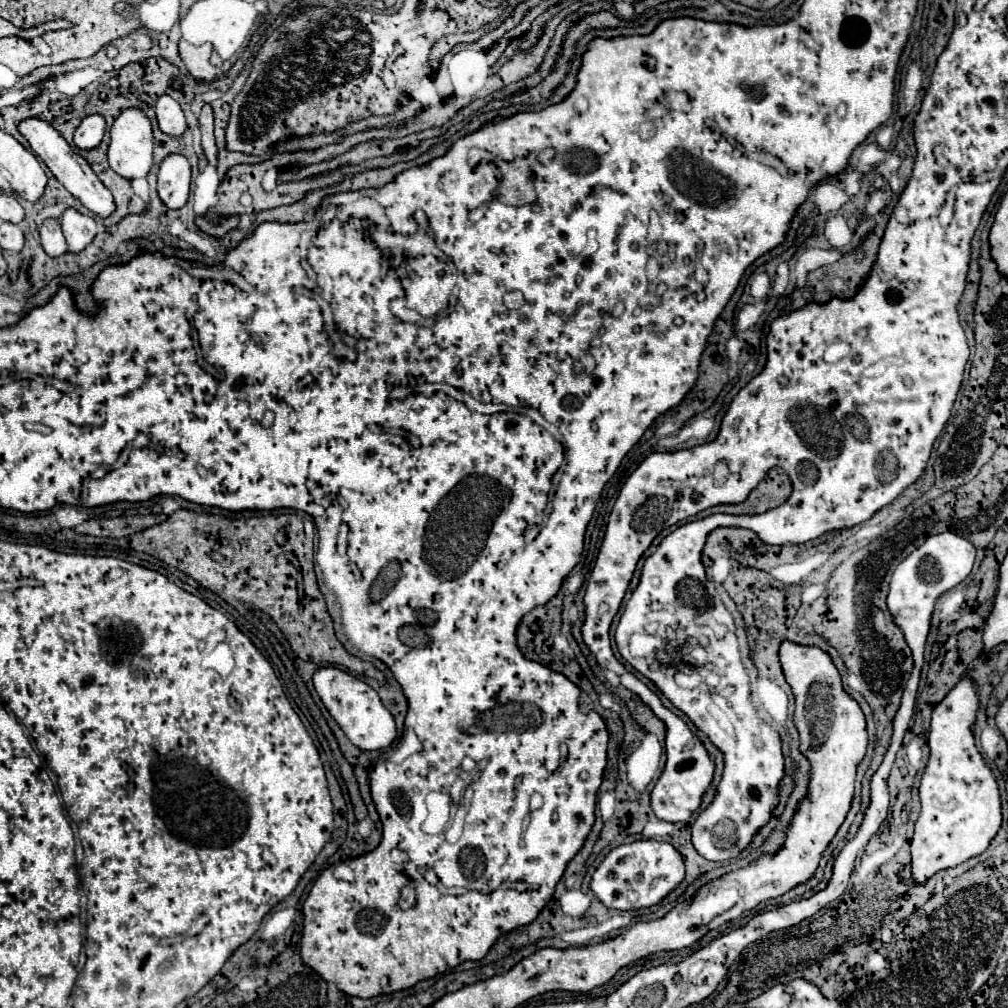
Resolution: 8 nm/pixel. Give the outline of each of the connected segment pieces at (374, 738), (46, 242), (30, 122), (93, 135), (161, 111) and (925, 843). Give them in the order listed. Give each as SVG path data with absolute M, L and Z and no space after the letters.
M323 666L323 668L315 670L313 686L315 686L321 702L329 710L329 714L333 714L339 728L345 732L345 736L357 748L361 748L361 750L385 750L385 748L391 746L391 742L397 736L395 720L389 714L389 710L383 708L379 694L369 684L359 682L359 678L345 674L339 668Z
M45 220L39 232L41 232L41 246L51 258L63 256L67 252L67 242L63 238L63 232L57 220Z
M27 118L19 124L19 130L21 134L29 140L33 152L47 164L47 168L53 172L53 176L91 212L95 212L97 216L101 218L107 218L115 212L115 200L113 200L113 194L105 188L105 184L95 176L95 172L91 170L91 166L79 158L79 154L75 154L71 150L71 146L65 142L65 138L49 124L49 122L43 122L39 118Z
M99 114L87 116L75 130L75 146L79 150L93 150L101 144L105 134L105 118Z
M161 96L157 100L157 124L161 132L169 136L181 136L187 128L181 106L171 96Z
M963 676L933 710L929 730L931 756L921 776L921 814L915 822L915 834L911 840L913 878L919 884L943 868L953 868L985 852L1003 822L997 780L981 758L971 732L977 708L979 700L975 684L971 678Z

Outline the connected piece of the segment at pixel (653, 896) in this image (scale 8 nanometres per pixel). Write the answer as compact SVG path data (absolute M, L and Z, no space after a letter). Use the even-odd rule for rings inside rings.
M637 840L613 848L605 860L599 864L591 876L593 894L607 906L615 910L628 911L633 908L645 908L663 900L685 876L685 866L681 854L667 842L655 840ZM635 870L639 870L635 874ZM649 882L657 882L657 888L651 888Z

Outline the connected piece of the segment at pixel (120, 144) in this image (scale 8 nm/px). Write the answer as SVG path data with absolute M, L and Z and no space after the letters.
M135 108L123 110L111 128L109 166L127 180L143 178L153 164L153 134L149 118Z

